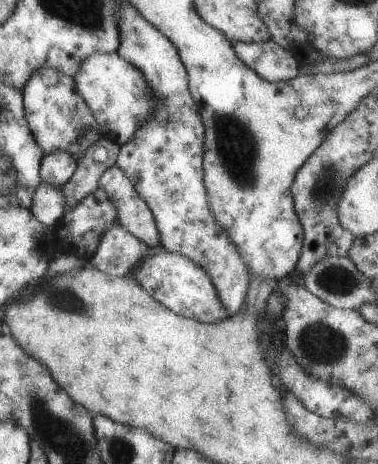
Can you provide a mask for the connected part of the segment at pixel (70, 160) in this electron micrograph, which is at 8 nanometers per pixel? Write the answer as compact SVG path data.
M62 150L45 154L39 171L41 181L49 183L55 188L62 187L76 173L77 162L72 155Z

